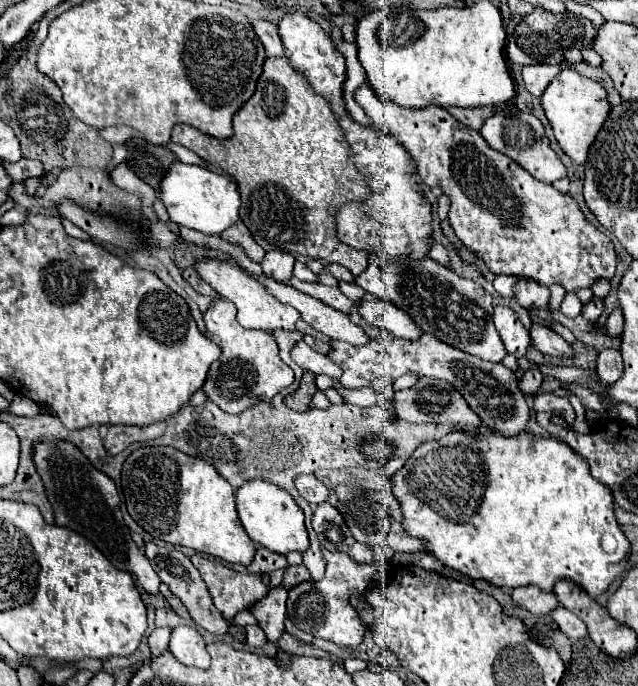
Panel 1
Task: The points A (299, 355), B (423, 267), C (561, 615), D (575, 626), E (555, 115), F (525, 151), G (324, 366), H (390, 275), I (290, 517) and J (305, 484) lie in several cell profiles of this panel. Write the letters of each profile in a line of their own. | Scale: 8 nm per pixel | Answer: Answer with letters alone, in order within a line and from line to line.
A G
B H
C D
E
F
I
J

